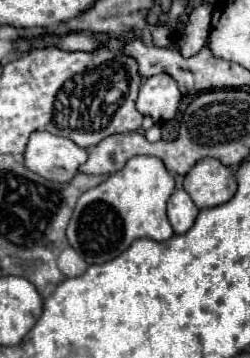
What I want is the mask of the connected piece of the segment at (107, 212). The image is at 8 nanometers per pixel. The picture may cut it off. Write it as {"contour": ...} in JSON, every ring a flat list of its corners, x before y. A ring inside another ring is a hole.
{"contour":[[134,156,126,162,126,166,114,174,108,176,100,186,94,186,86,190,76,204,76,210,72,214,72,220,68,224,66,236,70,246,88,262,88,264,102,264,106,260,112,260,114,256,120,256,134,240,138,238,152,238,156,242,168,240,174,232,166,218,166,202,174,192,174,176,168,172,166,164,158,160,156,156]]}

